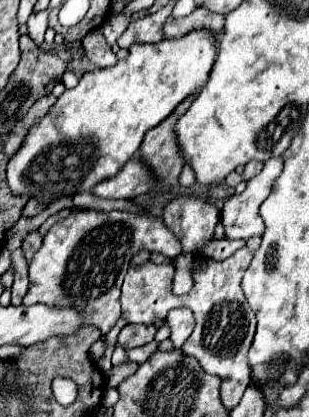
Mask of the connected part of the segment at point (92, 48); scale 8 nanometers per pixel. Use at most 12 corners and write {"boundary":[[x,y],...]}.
{"boundary":[[101,30],[87,34],[81,44],[97,68],[117,62]]}

